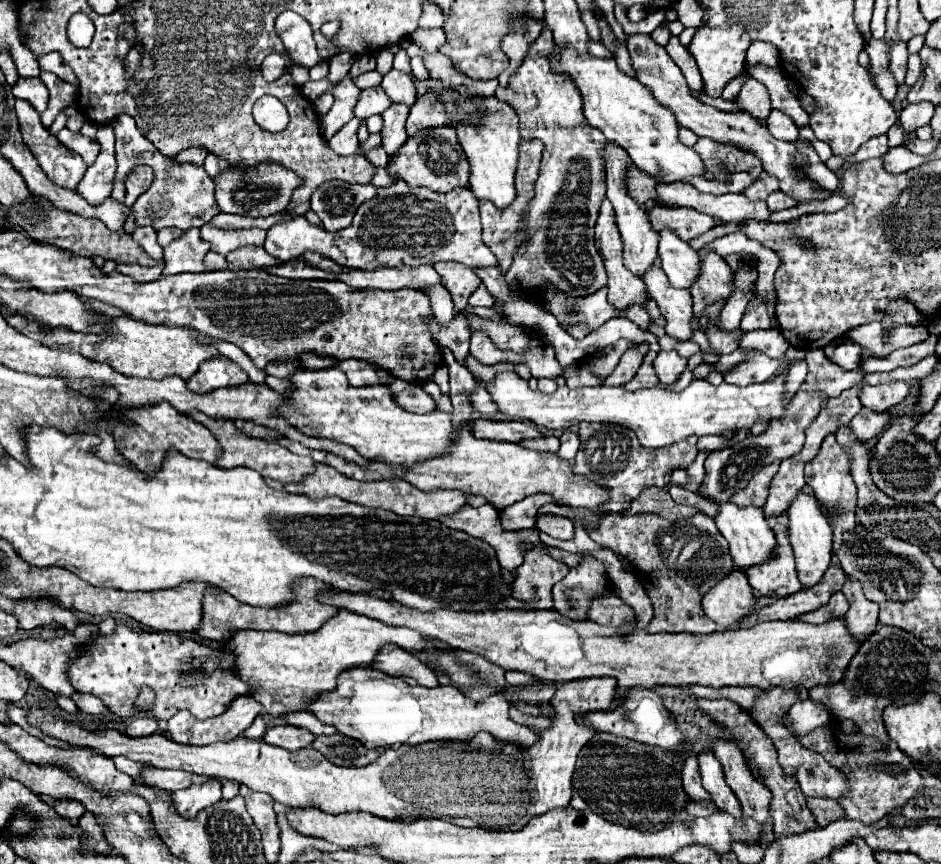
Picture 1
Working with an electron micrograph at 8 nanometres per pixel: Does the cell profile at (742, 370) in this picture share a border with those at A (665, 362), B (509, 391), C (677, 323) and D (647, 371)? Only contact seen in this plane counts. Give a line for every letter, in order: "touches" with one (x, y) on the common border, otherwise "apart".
A: apart
B: touches (748, 384)
C: apart
D: apart

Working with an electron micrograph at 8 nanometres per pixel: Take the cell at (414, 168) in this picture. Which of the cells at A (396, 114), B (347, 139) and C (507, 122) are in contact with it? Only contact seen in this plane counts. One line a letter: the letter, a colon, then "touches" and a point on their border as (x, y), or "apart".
A: touches (400, 148)
B: apart
C: touches (464, 153)

